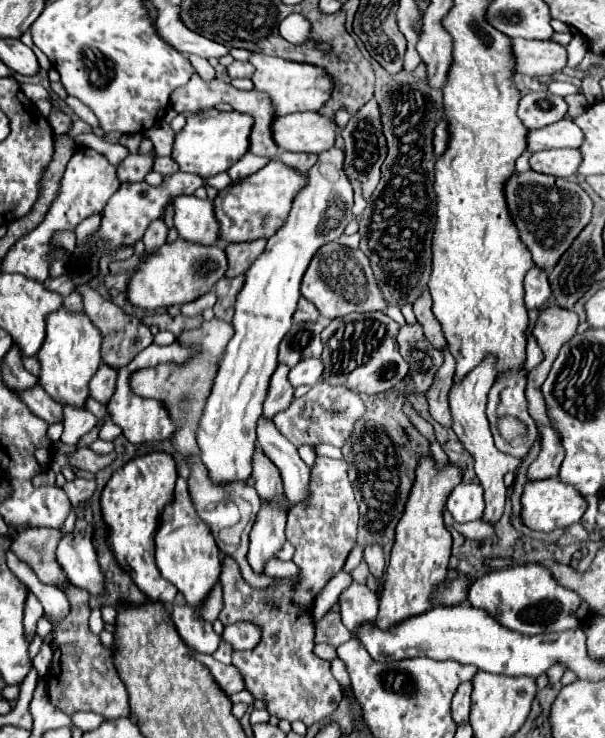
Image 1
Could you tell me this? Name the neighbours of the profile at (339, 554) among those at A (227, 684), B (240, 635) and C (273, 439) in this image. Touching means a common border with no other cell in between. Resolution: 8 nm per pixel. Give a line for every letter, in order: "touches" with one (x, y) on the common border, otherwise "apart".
A: touches (241, 675)
B: touches (248, 622)
C: touches (307, 490)

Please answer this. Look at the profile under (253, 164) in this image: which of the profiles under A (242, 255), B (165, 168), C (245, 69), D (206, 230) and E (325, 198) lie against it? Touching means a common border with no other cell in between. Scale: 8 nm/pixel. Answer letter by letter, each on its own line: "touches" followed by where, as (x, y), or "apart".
A: apart
B: apart
C: apart
D: apart
E: apart

